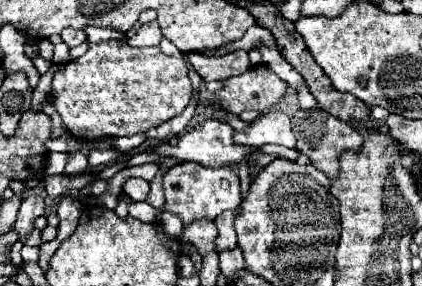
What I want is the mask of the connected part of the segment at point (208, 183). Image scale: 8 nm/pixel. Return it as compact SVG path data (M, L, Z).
M180 163L164 173L162 185L164 185L164 197L166 197L162 211L178 215L182 219L184 227L188 227L190 223L194 223L198 219L214 221L222 211L236 209L242 203L238 175L232 173L230 169L222 169L222 167L208 169L208 167L200 167L196 163Z

